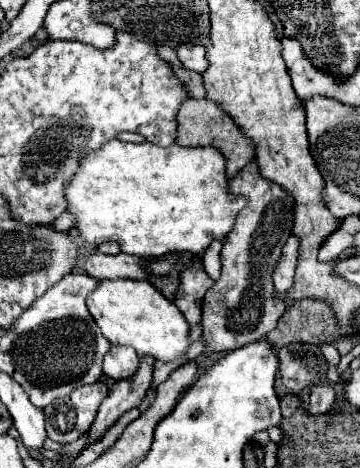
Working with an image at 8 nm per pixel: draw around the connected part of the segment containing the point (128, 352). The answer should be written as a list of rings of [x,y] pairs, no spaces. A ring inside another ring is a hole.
[[[111,346],[103,358],[103,372],[113,380],[125,380],[133,376],[139,366],[139,356],[129,346]]]

